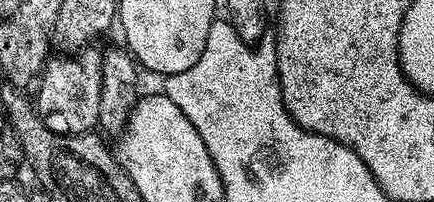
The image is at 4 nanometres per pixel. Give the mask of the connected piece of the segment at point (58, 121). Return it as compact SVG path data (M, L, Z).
M87 46L73 54L58 55L62 56L51 55L43 64L36 84L41 115L53 132L65 132L72 136L94 132L100 118L102 52L94 49L94 46Z

